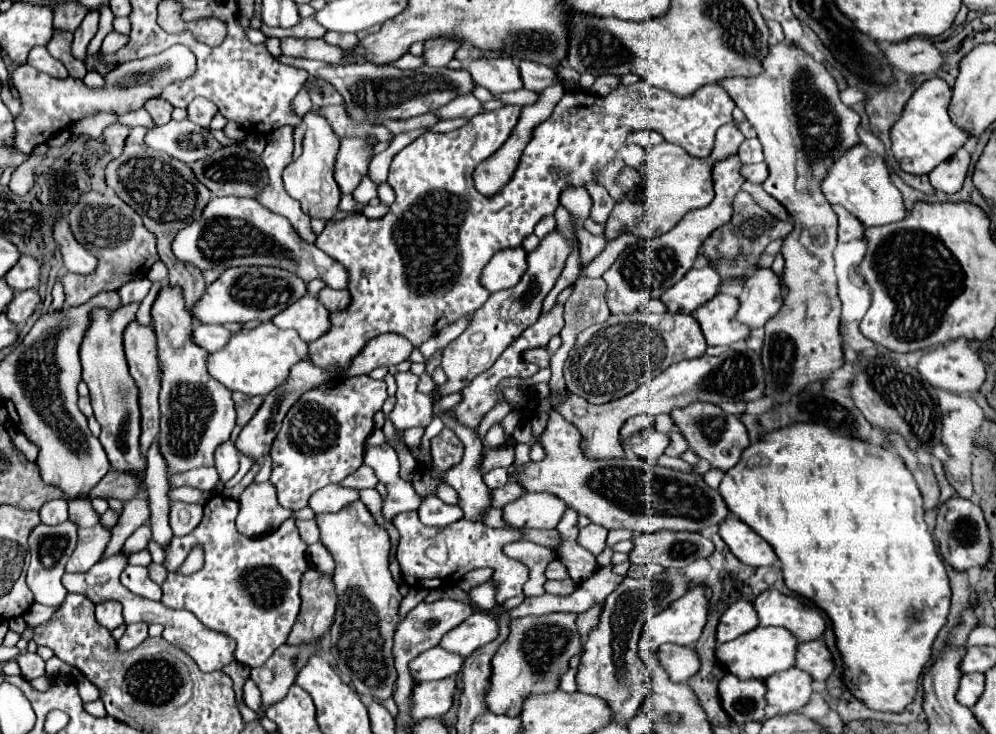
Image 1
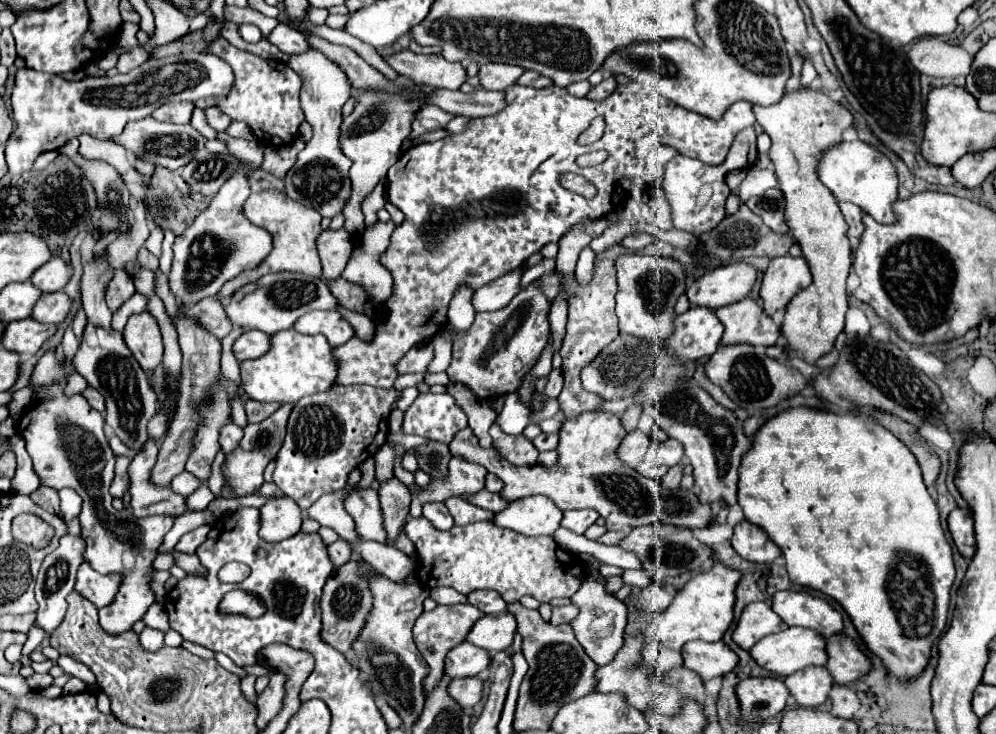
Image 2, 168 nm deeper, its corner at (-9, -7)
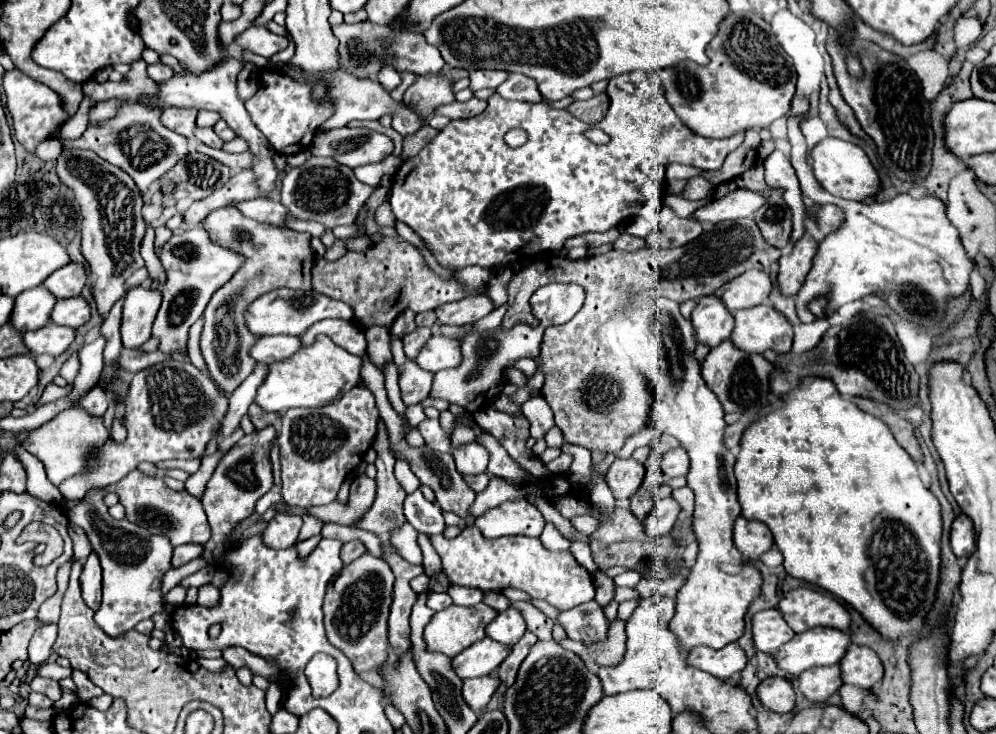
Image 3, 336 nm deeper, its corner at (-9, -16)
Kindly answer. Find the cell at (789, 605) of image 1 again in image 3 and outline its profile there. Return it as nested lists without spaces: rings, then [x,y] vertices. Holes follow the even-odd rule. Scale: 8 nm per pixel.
[[[812,588],[790,590],[780,600],[778,608],[796,634],[814,626],[830,626],[838,630],[848,630],[850,626],[850,612],[846,606],[834,600],[832,594],[824,594]]]

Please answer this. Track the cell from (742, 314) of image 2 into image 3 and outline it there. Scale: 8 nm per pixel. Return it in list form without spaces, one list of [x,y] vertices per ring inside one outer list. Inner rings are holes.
[[[770,304],[736,310],[736,328],[732,332],[732,342],[746,352],[774,350],[776,354],[786,354],[792,348],[792,324]]]

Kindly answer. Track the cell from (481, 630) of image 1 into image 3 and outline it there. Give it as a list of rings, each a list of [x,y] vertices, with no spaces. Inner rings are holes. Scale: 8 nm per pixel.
[[[508,608],[504,612],[500,612],[488,626],[486,626],[486,636],[502,642],[506,646],[514,646],[522,632],[526,630],[526,622],[522,618],[522,614],[516,608]]]

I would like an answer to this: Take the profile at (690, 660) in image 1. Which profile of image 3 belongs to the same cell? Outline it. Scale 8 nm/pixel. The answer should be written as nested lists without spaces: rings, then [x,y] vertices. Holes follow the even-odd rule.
[[[730,642],[720,650],[714,650],[708,646],[696,646],[692,648],[688,662],[694,668],[710,672],[720,680],[728,680],[734,672],[744,670],[746,652],[738,646],[738,642]]]

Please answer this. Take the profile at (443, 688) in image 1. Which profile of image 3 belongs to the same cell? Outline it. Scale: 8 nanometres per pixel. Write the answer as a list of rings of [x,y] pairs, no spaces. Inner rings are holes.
[[[494,674],[480,676],[480,678],[468,678],[468,680],[464,680],[462,696],[472,710],[480,710],[490,702],[490,698],[498,686],[500,686],[500,678]]]

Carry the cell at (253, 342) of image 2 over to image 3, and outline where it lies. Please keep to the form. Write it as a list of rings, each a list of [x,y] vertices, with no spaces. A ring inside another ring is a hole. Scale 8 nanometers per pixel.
[[[262,336],[252,346],[250,354],[256,362],[272,364],[272,362],[292,356],[296,350],[300,350],[300,346],[302,346],[302,342],[296,336]]]

